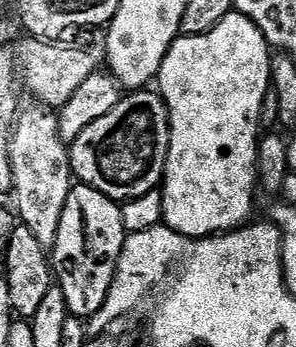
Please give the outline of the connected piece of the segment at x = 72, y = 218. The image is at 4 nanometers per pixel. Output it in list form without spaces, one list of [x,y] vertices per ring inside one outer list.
[[[74,184],[67,195],[63,207],[62,218],[59,220],[58,237],[51,250],[51,268],[56,288],[63,291],[65,305],[74,317],[88,319],[101,310],[107,295],[111,291],[113,276],[119,263],[119,255],[123,251],[123,243],[127,234],[123,227],[121,205],[112,201],[107,195],[95,191],[90,185]]]

